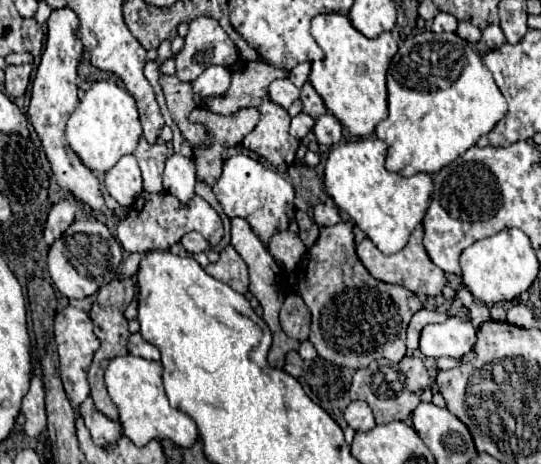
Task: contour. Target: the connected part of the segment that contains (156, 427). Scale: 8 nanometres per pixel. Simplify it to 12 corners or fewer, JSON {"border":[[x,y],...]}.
{"border":[[113,358],[105,384],[133,444],[199,432],[167,402],[159,362]]}

